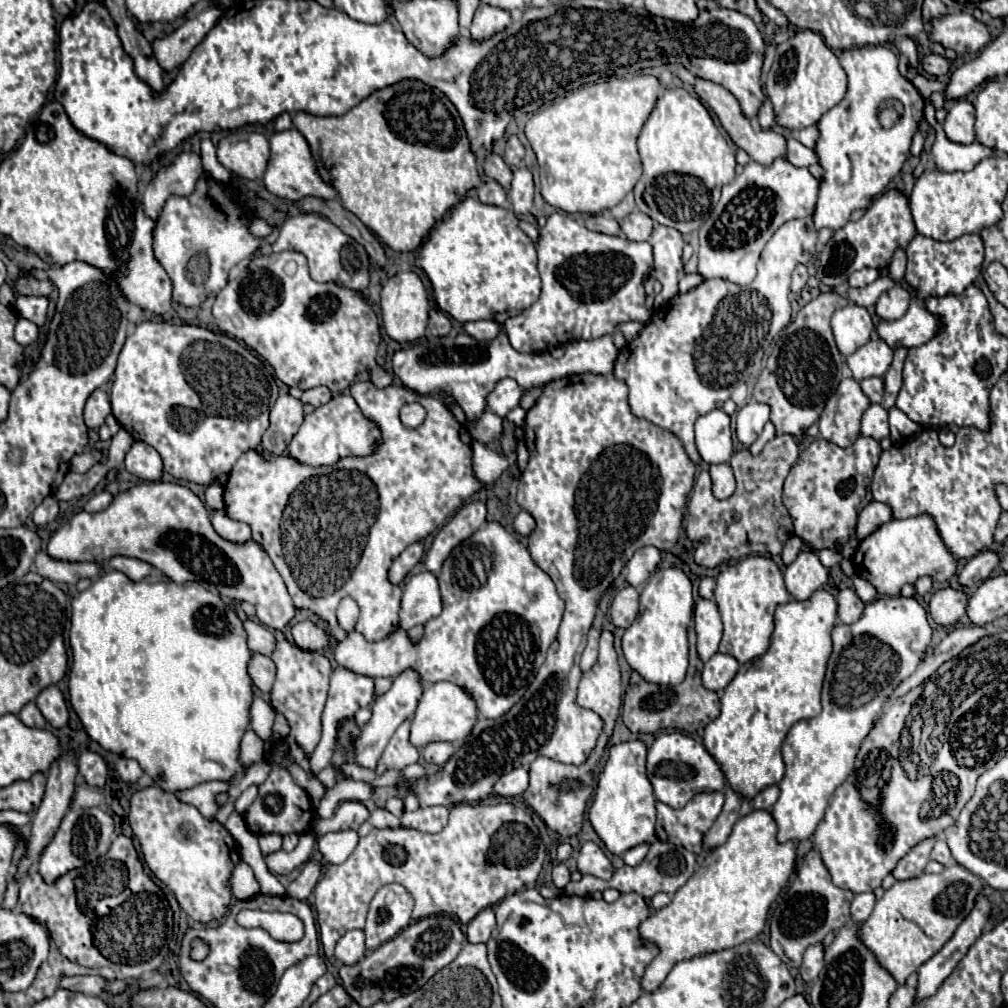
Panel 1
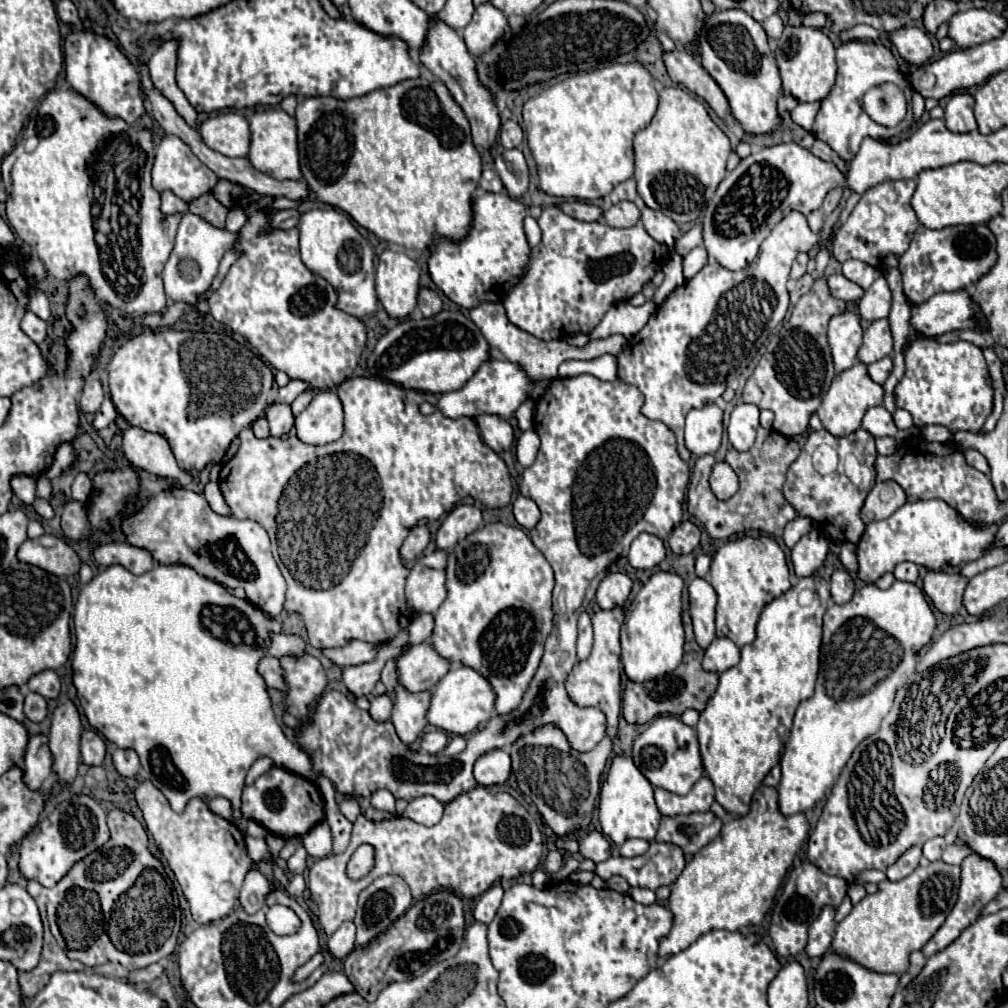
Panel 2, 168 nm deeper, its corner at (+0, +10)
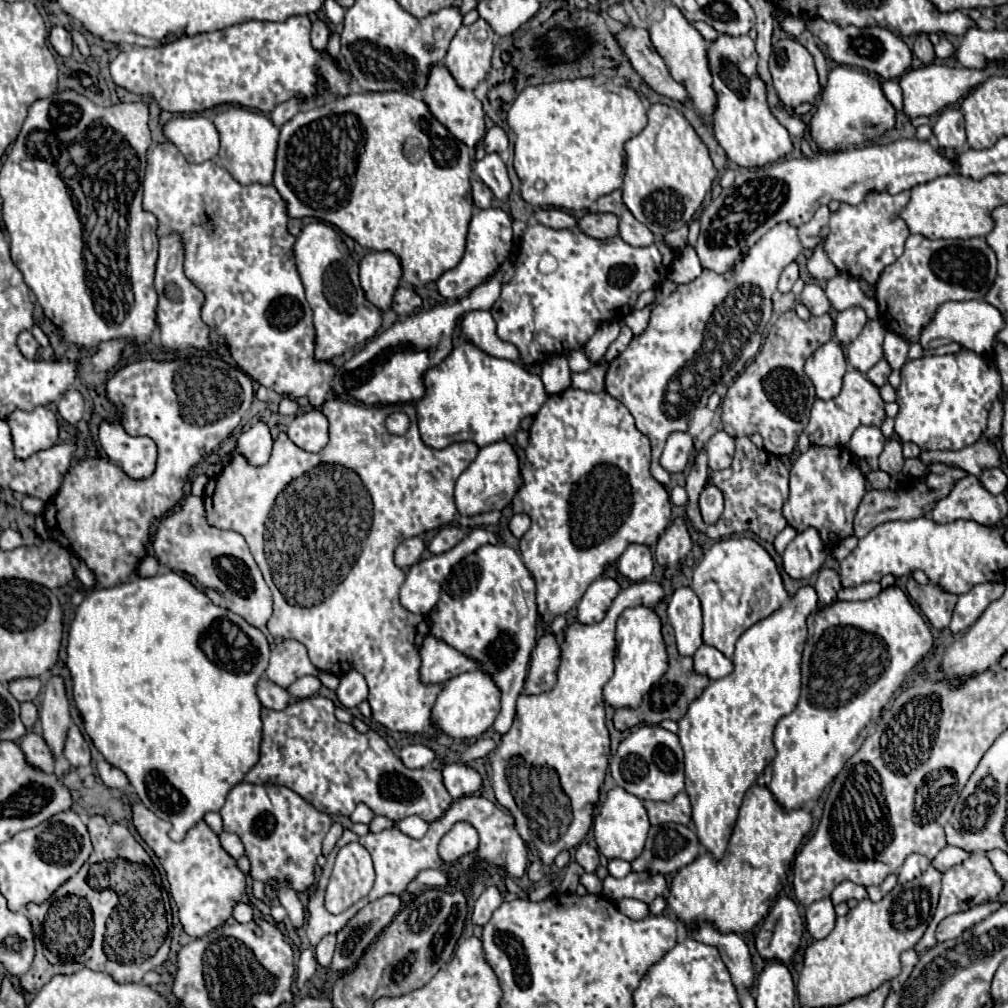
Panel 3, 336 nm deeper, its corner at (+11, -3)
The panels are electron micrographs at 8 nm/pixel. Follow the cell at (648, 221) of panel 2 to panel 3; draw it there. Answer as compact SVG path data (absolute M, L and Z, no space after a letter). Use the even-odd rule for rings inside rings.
M629 210L619 216L619 236L631 246L649 246L655 240L653 232L645 224L637 222Z

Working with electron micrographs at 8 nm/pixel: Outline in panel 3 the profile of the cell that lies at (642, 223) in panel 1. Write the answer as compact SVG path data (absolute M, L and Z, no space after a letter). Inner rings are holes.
M585 214L577 226L583 234L591 236L591 238L597 238L597 240L605 240L605 238L613 238L619 234L617 230L617 216L615 214Z

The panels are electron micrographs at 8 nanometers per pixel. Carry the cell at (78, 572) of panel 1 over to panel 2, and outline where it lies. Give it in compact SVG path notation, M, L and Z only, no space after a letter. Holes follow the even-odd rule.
M42 535L38 539L28 539L18 549L18 559L36 565L58 577L76 575L80 569L78 553L54 535Z

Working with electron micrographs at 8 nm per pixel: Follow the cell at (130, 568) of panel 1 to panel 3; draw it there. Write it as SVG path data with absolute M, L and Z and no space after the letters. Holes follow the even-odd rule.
M71 558L71 564L75 566L75 572L77 572L77 578L87 586L87 588L93 588L95 586L95 578L93 578L93 574L91 574L91 570L79 560L79 558Z

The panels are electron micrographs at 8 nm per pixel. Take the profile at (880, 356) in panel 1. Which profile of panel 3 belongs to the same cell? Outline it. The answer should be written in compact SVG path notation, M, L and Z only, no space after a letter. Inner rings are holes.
M867 320L861 334L849 344L847 362L865 374L871 366L875 366L883 358L883 338L885 328L881 326L881 322Z

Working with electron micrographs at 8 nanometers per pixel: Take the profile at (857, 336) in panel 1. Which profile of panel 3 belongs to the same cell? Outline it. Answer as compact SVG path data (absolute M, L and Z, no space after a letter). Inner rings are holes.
M835 340L817 348L813 356L805 362L805 374L809 374L815 386L815 396L821 400L831 400L841 392L845 370L847 362L839 342Z

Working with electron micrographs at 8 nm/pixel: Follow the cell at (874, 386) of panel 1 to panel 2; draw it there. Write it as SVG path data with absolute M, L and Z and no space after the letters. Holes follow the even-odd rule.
M884 357L884 359L868 365L868 375L872 377L872 381L876 381L876 383L882 385L888 379L890 369L892 369L892 359L890 357Z

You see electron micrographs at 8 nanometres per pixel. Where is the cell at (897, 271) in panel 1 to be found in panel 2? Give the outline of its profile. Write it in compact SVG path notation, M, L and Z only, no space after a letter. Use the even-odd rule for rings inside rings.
M886 269L884 277L892 289L892 309L888 315L890 327L892 327L892 337L894 337L894 353L892 353L892 373L884 383L884 407L894 413L896 403L894 403L894 387L904 375L904 347L910 337L910 301L904 297L904 289L900 285L900 269Z

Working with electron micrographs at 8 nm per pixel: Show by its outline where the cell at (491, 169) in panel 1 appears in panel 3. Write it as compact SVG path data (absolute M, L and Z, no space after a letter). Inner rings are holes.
M441 64L433 66L429 72L429 82L423 90L425 96L425 104L429 106L431 114L461 142L465 142L469 148L475 148L475 144L485 136L485 112L481 102L475 98L473 92L463 90L457 86L457 82L453 80L453 76L449 74L449 70Z

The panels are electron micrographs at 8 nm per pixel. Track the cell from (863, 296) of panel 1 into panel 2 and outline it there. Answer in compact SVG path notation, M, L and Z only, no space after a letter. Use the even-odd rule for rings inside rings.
M830 275L828 285L832 295L842 301L858 301L864 295L864 289L860 289L854 281L848 281L844 275Z

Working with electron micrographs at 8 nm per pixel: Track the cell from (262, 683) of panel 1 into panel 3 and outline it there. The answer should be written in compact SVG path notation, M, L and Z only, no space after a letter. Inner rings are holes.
M261 678L259 680L257 696L259 696L261 704L265 708L271 708L271 710L283 710L289 704L289 700L291 700L289 692L285 688L277 686L275 682L271 682L269 678Z

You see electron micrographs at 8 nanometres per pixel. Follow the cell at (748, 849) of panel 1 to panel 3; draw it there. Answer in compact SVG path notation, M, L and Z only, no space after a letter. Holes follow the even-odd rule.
M753 784L743 798L735 832L731 834L723 860L715 862L707 852L681 868L671 882L667 904L677 918L693 928L701 920L709 920L721 932L751 930L777 900L787 882L791 860L805 834L811 830L813 818L807 810L783 810L767 786Z

